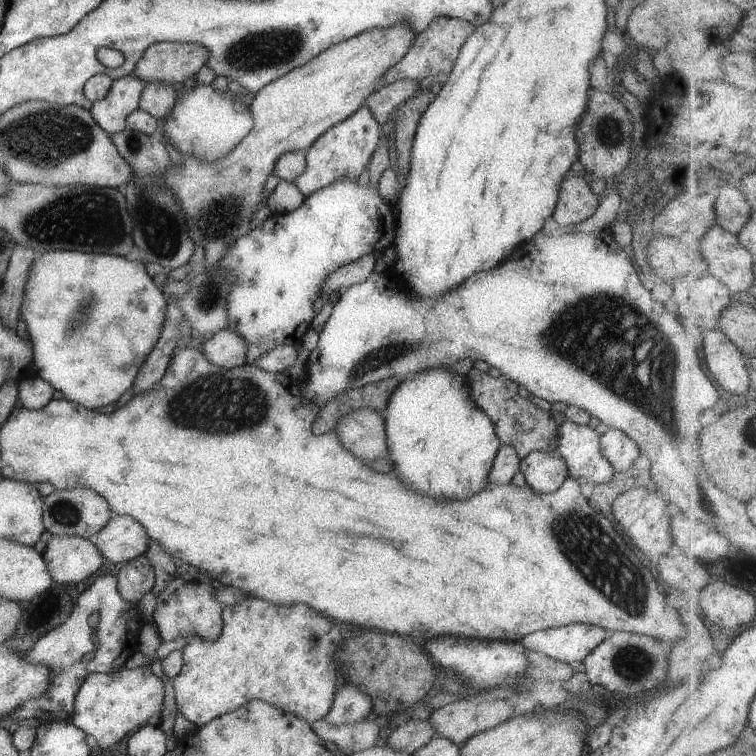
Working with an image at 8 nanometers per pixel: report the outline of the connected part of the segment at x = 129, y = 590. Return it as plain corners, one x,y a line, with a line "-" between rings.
144,553
123,564
117,574
117,592
126,602
137,602
154,586
155,572

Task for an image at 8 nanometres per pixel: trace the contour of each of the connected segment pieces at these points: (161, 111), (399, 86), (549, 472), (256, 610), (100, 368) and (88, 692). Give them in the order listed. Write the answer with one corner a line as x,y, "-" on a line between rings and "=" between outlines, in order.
148,82
141,90
138,108
161,121
173,110
177,102
178,87
163,82
=
395,80
387,86
378,87
365,98
364,104
371,110
373,119
382,127
395,108
417,92
417,82
=
533,450
520,460
520,472
536,493
554,492
568,476
565,462
556,453
541,450
=
252,596
239,604
223,606
221,617
223,628
215,640
205,641
199,636
191,636
181,651
183,666
171,681
177,712
185,720
199,728
253,698
307,722
323,720
329,714
340,681
333,652
341,644
341,635
333,622
306,605
277,605
=
43,252
38,258
33,260
27,282
23,288
23,298
18,310
18,317
23,320
29,332
31,346
33,346
33,357
36,375
45,380
54,390
60,392
67,401
74,404
81,404
84,408
94,409
99,406
115,403
115,400
123,395
127,389
133,385
138,369
149,355
149,352
155,348
161,330
165,326
165,306
167,299
162,290
155,286
152,278
146,272
146,268
141,262
131,262
123,260
119,256
107,256
107,254
81,254
81,252
=
122,667
108,674
89,674
75,694
74,712
69,722
85,735
92,736
101,751
133,732
137,726
139,728
149,722
158,723
163,710
164,685
149,667

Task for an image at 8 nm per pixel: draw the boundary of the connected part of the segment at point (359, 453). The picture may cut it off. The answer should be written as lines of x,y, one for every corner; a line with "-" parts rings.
353,410
351,416
339,418
334,430
341,446
361,461
368,463
388,454
382,412

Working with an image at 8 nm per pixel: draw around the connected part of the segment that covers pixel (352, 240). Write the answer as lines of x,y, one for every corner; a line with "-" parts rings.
363,175
355,180
345,176
337,178
335,182
313,192
292,212
271,215
261,224
261,228
249,230
241,240
235,240
227,246
225,258
217,261
233,284
229,290
229,306
226,328
233,330
239,338
245,340
245,362
251,365
255,358
263,352
280,345
296,347
310,329
310,321
314,318
311,306
320,295
319,286
323,276
331,274
335,268
348,264
365,254
371,254
393,244
397,216
393,205
385,202
379,196
377,184
371,186
363,182

